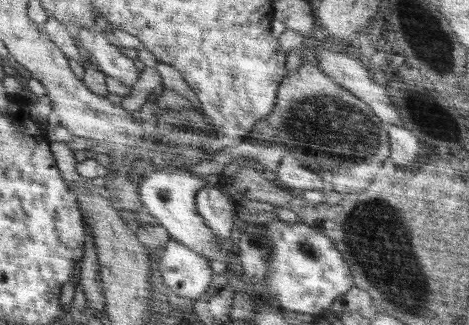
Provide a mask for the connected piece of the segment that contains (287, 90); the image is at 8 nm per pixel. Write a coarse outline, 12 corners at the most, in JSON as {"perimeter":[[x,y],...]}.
{"perimeter":[[308,60],[249,131],[314,173],[390,157],[386,124]]}

